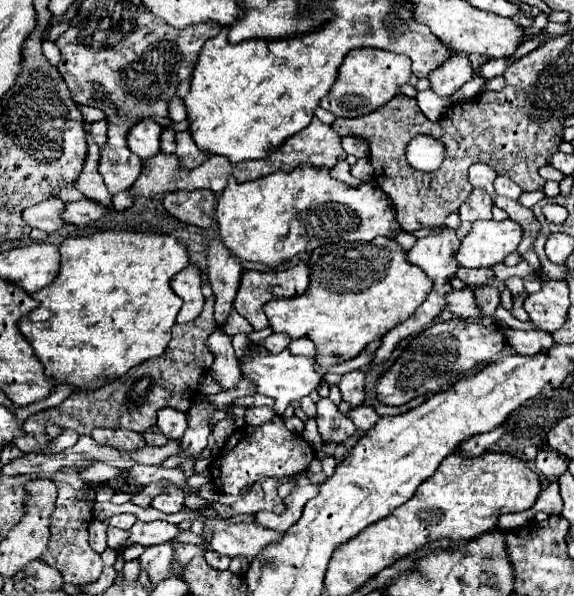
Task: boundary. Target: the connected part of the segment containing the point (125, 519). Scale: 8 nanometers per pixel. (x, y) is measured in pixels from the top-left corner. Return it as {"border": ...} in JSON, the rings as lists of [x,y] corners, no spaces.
{"border":[[[124,513],[124,515],[116,515],[108,521],[110,527],[118,527],[118,529],[130,529],[132,525],[136,523],[136,517],[130,515],[130,513]]]}

